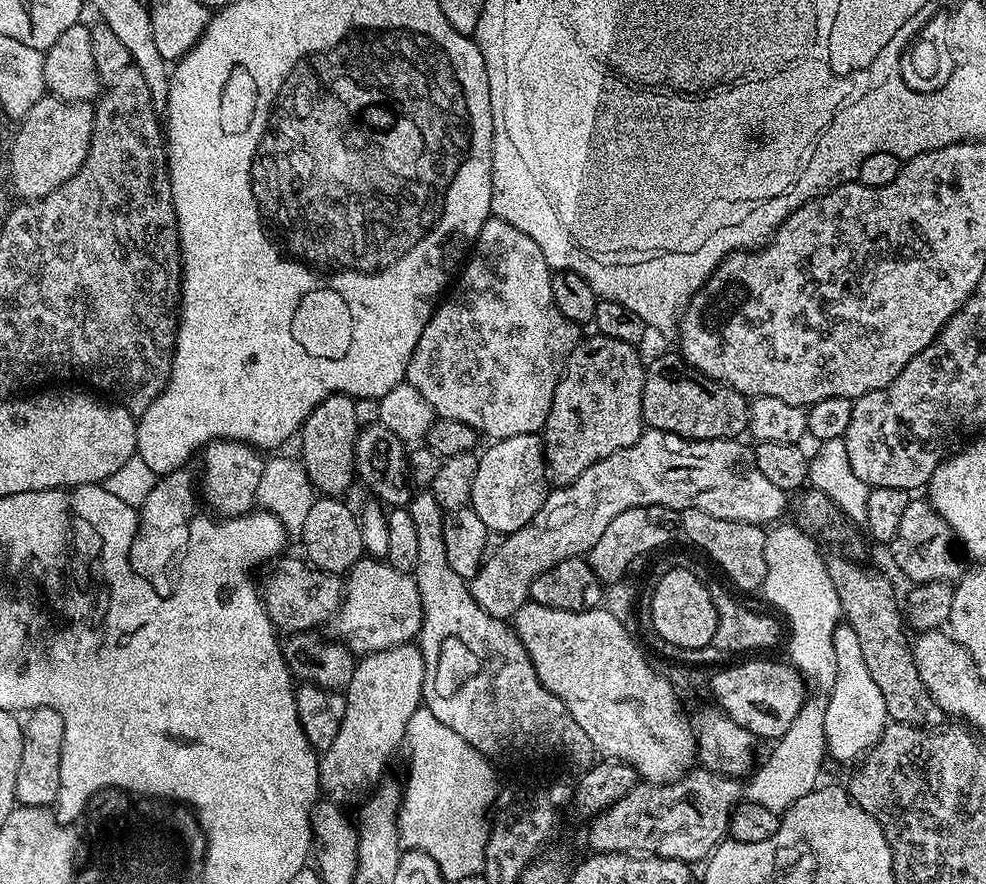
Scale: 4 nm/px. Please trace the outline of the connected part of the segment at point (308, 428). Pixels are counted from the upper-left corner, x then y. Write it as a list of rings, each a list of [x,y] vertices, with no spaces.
[[[328,396],[306,418],[298,433],[299,459],[303,461],[306,474],[317,493],[328,498],[340,498],[357,479],[355,468],[355,440],[361,429],[354,418],[354,399],[350,396]]]

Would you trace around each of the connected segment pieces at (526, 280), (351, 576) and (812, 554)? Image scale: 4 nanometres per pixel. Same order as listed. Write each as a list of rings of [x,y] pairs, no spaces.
[[[489,218],[482,226],[475,244],[470,249],[470,255],[455,281],[456,289],[454,289],[454,284],[451,291],[447,293],[448,301],[446,301],[446,296],[443,303],[432,313],[430,322],[426,326],[426,330],[422,330],[422,338],[418,338],[418,346],[414,346],[414,354],[408,363],[406,382],[410,386],[414,386],[414,390],[418,390],[418,394],[422,394],[422,398],[426,398],[426,402],[430,402],[433,413],[439,419],[453,419],[454,422],[465,423],[481,437],[492,436],[488,438],[493,441],[514,438],[518,434],[536,434],[543,429],[554,402],[554,390],[558,386],[560,375],[564,372],[564,364],[582,339],[581,329],[578,325],[567,320],[562,314],[562,310],[558,310],[558,306],[554,306],[554,290],[550,290],[552,274],[553,269],[549,268],[546,258],[542,258],[542,250],[538,250],[538,245],[527,234],[522,234],[522,230],[510,226],[510,222],[502,222],[495,218]]]
[[[362,558],[346,573],[344,601],[331,619],[330,629],[332,628],[333,632],[331,635],[339,643],[345,644],[351,652],[367,654],[390,650],[399,644],[413,643],[419,637],[423,617],[422,598],[418,594],[416,577],[413,573],[398,570],[392,564],[381,562],[376,558]]]
[[[772,526],[767,529],[768,537],[766,538],[766,566],[768,567],[768,573],[764,579],[764,587],[762,589],[762,595],[777,608],[775,611],[779,613],[781,617],[788,616],[788,624],[786,620],[786,628],[792,631],[792,637],[788,640],[788,656],[787,659],[790,661],[793,668],[804,677],[805,681],[817,684],[818,687],[824,688],[823,690],[831,689],[834,678],[836,677],[836,663],[834,662],[834,630],[836,625],[841,623],[842,613],[840,611],[840,603],[838,602],[838,594],[834,590],[834,582],[830,582],[830,574],[828,573],[828,565],[825,557],[820,557],[820,552],[816,549],[816,544],[811,535],[805,532],[803,528],[799,526],[791,526],[792,528],[776,528],[780,526]]]

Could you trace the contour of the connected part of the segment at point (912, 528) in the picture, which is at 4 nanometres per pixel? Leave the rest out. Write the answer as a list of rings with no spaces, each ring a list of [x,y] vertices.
[[[924,498],[909,499],[906,511],[902,514],[902,522],[898,525],[898,532],[892,539],[890,551],[893,562],[912,579],[913,585],[939,580],[955,582],[966,571],[966,565],[956,557],[957,549],[954,547],[952,528]]]

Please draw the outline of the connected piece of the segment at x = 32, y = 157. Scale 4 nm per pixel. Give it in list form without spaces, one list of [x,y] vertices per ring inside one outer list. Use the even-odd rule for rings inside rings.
[[[46,94],[34,102],[34,106],[26,113],[24,130],[19,140],[10,146],[12,159],[8,162],[8,168],[12,171],[12,188],[20,195],[21,201],[40,200],[46,194],[58,190],[62,182],[78,174],[90,150],[95,117],[93,105],[86,100],[70,102]]]

